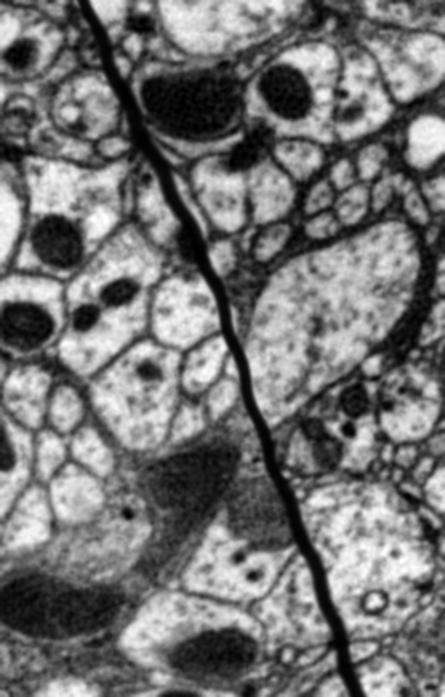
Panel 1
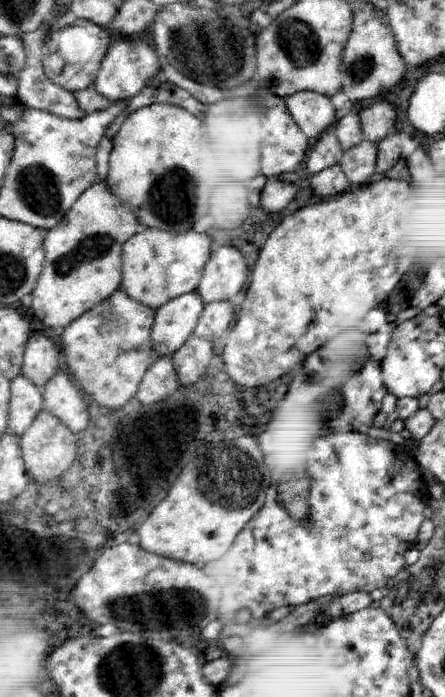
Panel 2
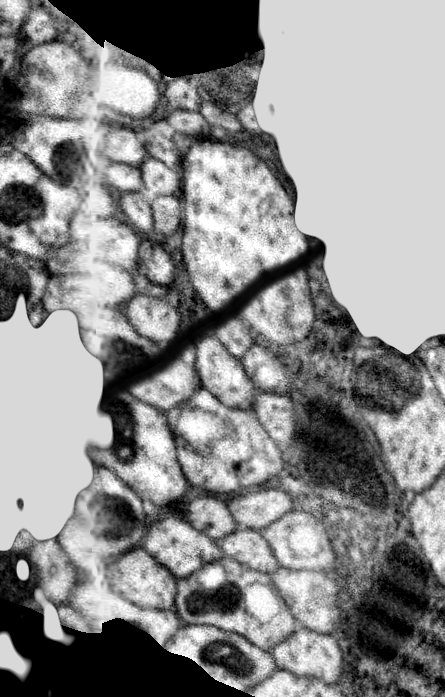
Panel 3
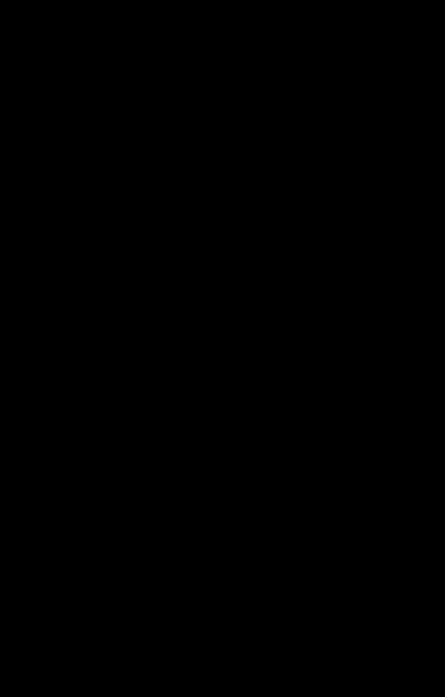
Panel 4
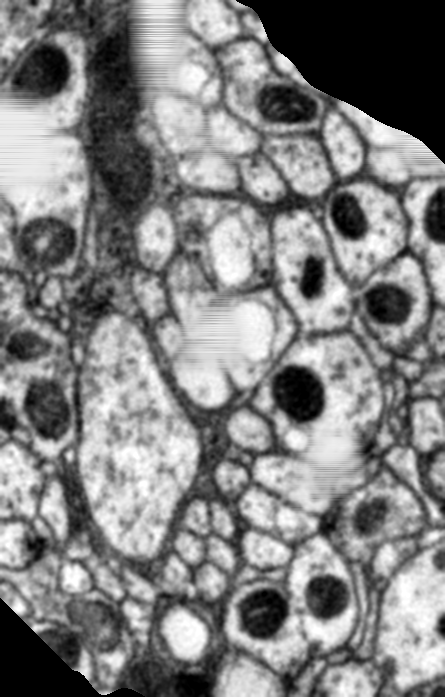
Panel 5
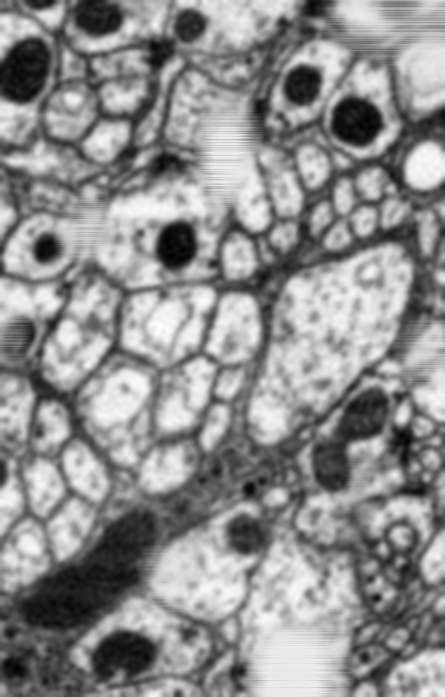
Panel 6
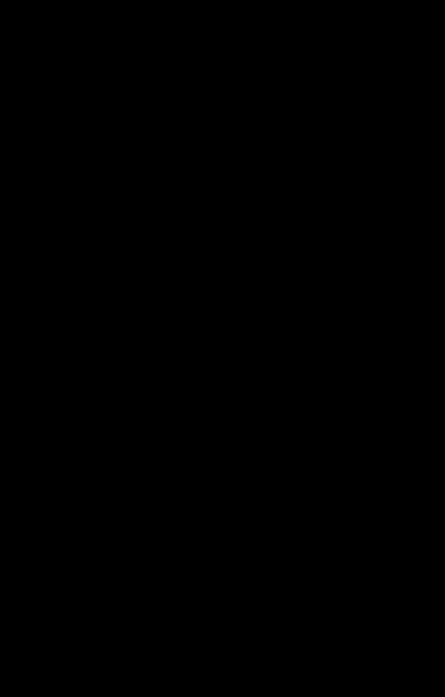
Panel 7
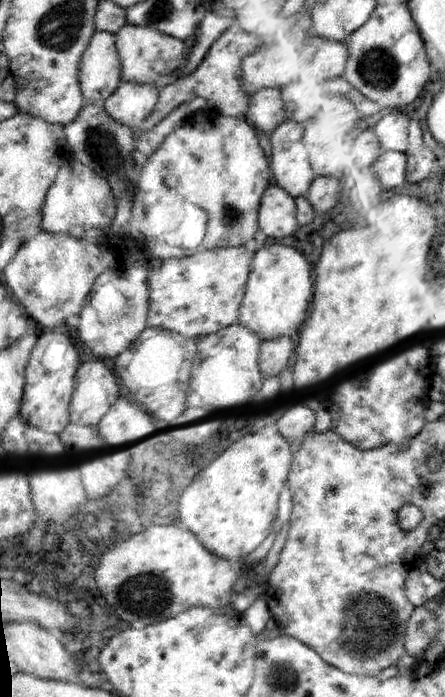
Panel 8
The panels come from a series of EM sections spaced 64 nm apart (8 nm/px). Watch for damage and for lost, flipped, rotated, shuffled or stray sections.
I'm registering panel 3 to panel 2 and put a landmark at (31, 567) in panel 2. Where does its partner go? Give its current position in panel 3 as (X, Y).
(404, 606)

